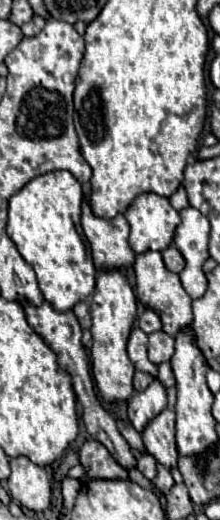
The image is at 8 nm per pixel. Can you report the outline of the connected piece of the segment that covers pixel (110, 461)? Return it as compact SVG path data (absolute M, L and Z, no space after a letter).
M86 441L80 449L80 465L84 467L86 475L80 479L92 481L92 479L128 479L128 471L122 469L114 457L100 445L98 441Z

